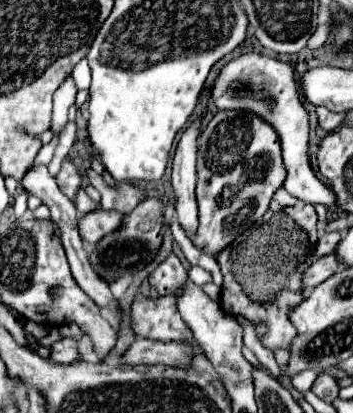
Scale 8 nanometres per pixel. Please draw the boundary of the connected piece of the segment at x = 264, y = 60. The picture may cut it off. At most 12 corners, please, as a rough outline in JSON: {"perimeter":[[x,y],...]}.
{"perimeter":[[243,53],[211,87],[281,139],[289,195],[335,209],[309,165],[309,113],[295,67]]}

